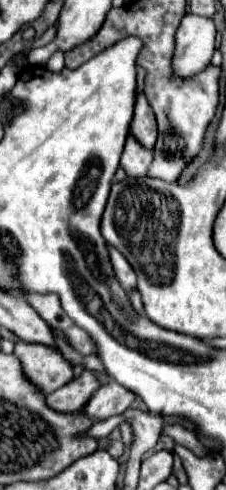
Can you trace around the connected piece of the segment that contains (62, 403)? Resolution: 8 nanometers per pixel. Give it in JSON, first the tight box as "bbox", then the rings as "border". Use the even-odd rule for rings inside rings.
{"bbox":[47,371,101,413],"border":[[[83,371],[79,377],[71,379],[67,385],[59,387],[57,391],[47,395],[47,405],[55,411],[61,413],[77,413],[81,411],[87,401],[91,399],[91,395],[101,387],[101,381],[91,373],[91,371]]]}

